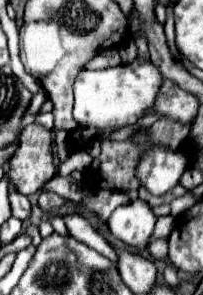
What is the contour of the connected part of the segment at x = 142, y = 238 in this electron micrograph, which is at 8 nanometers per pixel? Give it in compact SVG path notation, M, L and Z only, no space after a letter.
M139 198L129 206L119 206L107 220L107 230L117 242L127 244L133 252L141 252L149 246L157 218L151 208Z

